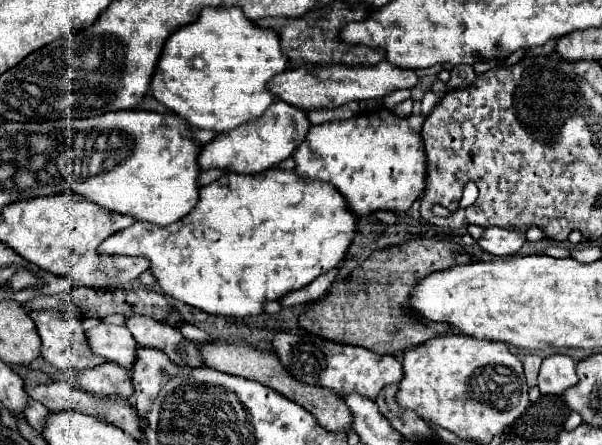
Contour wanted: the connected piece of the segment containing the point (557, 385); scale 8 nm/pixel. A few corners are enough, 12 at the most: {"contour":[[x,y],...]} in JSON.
{"contour":[[568,355],[542,361],[538,389],[562,395],[578,383],[576,361]]}

